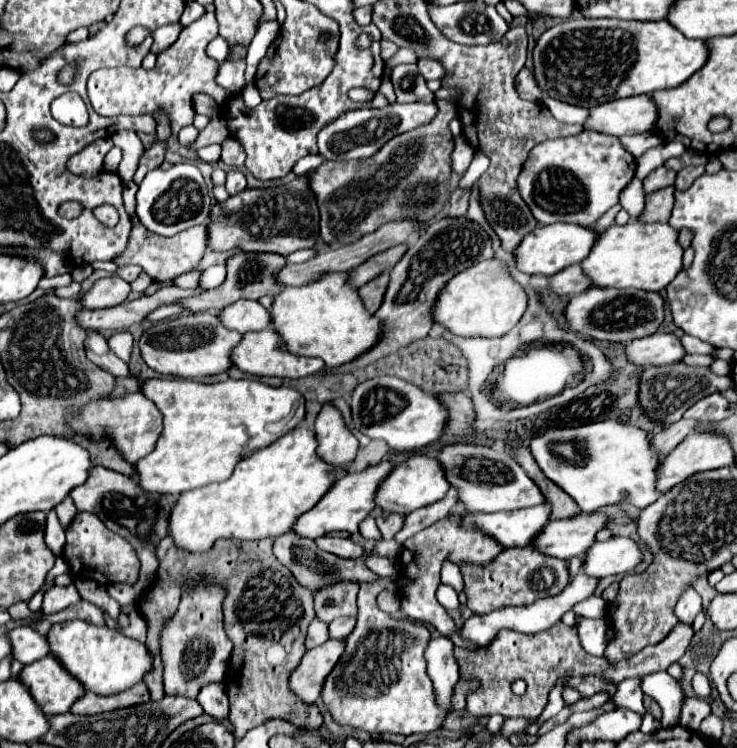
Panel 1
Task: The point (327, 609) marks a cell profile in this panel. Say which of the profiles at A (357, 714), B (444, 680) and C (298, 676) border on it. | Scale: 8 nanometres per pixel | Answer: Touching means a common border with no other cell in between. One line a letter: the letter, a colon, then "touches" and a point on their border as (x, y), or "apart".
A: touches (356, 601)
B: apart
C: apart

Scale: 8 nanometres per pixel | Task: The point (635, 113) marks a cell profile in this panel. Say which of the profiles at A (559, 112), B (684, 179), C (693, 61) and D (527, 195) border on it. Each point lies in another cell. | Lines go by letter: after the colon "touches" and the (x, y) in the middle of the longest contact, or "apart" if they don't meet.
A: touches (587, 118)
B: apart
C: touches (619, 98)
D: touches (602, 133)

